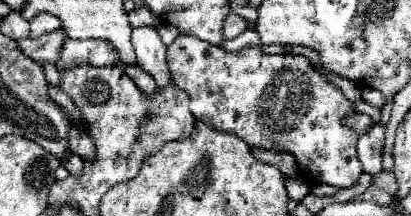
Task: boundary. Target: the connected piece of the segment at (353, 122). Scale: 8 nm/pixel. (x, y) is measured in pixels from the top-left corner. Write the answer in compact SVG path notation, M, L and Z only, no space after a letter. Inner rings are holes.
M353 112L353 114L349 114L349 116L345 116L343 118L343 122L345 122L345 126L349 126L349 128L353 128L359 136L363 136L365 132L369 132L369 128L375 124L369 116L365 116L365 114L359 114L359 112Z

